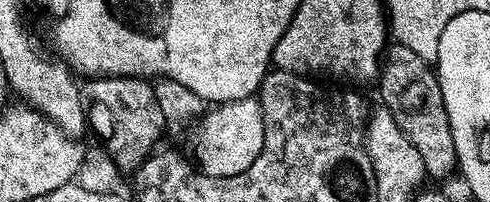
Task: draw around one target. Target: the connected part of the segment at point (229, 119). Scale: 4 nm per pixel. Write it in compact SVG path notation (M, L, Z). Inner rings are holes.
M254 97L237 99L207 110L193 124L192 130L194 132L191 133L190 139L198 146L197 166L202 174L208 177L236 177L240 173L244 173L248 169L248 165L252 165L252 161L256 161L256 157L260 157L260 149L264 149L264 117L262 107Z

